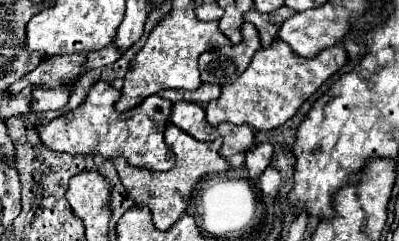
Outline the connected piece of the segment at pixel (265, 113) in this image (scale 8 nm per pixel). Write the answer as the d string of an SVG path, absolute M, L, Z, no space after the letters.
M274 39L270 47L260 49L248 69L234 81L222 87L222 95L214 101L210 101L206 109L206 121L214 127L228 121L234 125L250 125L258 131L270 131L288 121L300 105L330 77L334 75L342 65L346 63L346 49L340 45L326 47L318 55L302 59L292 53L292 49L280 41Z

